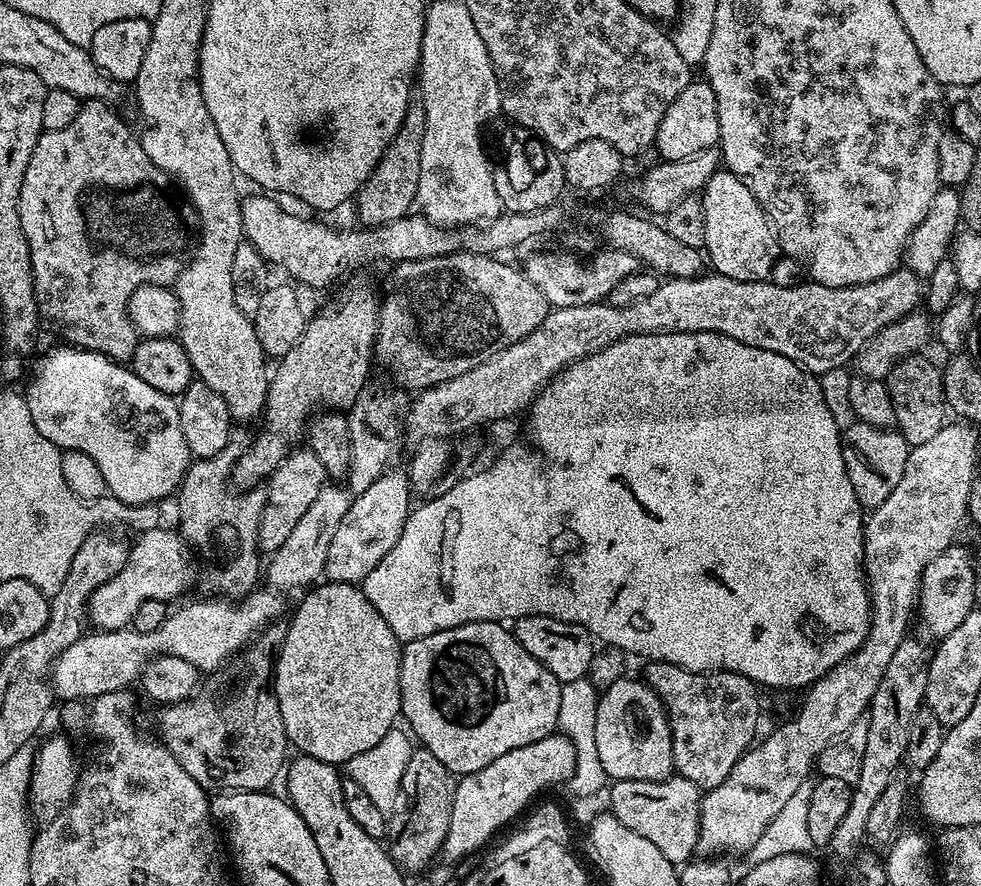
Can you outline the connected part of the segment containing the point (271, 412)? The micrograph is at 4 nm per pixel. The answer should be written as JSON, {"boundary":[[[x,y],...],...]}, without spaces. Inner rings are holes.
{"boundary":[[[364,284],[348,288],[340,296],[337,304],[324,308],[316,317],[309,319],[304,326],[302,338],[285,356],[279,357],[276,373],[268,378],[268,393],[262,413],[264,429],[252,440],[252,445],[241,451],[236,467],[232,469],[231,483],[237,489],[247,490],[263,485],[272,472],[280,465],[294,446],[306,436],[306,425],[317,410],[347,410],[358,398],[358,394],[369,383],[368,371],[374,368],[376,346],[376,315],[380,312],[377,293],[372,293]]]}

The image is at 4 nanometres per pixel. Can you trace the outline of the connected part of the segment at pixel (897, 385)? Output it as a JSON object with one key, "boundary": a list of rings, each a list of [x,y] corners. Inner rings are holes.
{"boundary":[[[917,354],[901,360],[886,380],[896,415],[895,427],[904,435],[904,440],[909,446],[934,438],[934,434],[938,434],[938,430],[942,430],[946,423],[944,377],[941,369],[935,368],[926,357],[927,355]]]}

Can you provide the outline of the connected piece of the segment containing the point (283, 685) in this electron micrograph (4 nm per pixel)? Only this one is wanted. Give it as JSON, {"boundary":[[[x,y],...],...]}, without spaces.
{"boundary":[[[320,582],[311,590],[303,593],[304,601],[296,608],[292,620],[287,621],[288,633],[284,635],[283,644],[279,645],[278,655],[274,660],[274,687],[278,698],[278,710],[282,710],[282,726],[288,735],[288,743],[297,753],[313,756],[327,764],[337,766],[347,765],[350,758],[370,750],[370,746],[378,746],[382,738],[390,729],[397,727],[400,711],[400,654],[402,642],[386,626],[386,618],[374,610],[374,606],[366,598],[366,594],[354,584],[333,584],[331,582]]]}

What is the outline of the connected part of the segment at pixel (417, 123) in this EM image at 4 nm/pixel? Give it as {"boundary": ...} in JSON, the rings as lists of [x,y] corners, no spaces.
{"boundary":[[[409,103],[406,118],[398,134],[394,134],[382,158],[378,158],[378,166],[374,166],[370,178],[354,197],[356,216],[364,228],[381,228],[382,225],[394,222],[413,211],[418,194],[418,174],[422,170],[422,138],[425,130],[426,114],[423,104]]]}

